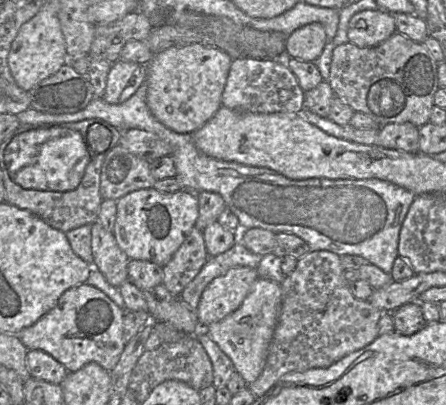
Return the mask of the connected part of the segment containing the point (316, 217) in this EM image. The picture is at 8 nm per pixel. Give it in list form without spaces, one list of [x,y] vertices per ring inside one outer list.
[[[145,81],[128,100],[121,104],[109,104],[102,98],[93,98],[84,109],[75,113],[45,114],[29,108],[16,116],[21,125],[63,125],[65,123],[75,123],[86,119],[98,118],[115,127],[120,132],[140,129],[154,133],[171,146],[172,153],[170,156],[176,168],[175,179],[182,187],[182,191],[189,192],[191,195],[197,195],[197,193],[202,191],[218,193],[223,198],[226,207],[236,215],[239,220],[239,225],[234,231],[236,244],[242,244],[242,236],[240,234],[242,229],[260,228],[274,233],[290,233],[306,241],[311,252],[325,250],[339,256],[362,256],[369,263],[391,274],[394,260],[398,256],[400,230],[411,204],[417,197],[415,193],[389,181],[376,178],[309,178],[293,180],[268,168],[246,166],[206,156],[196,148],[192,134],[176,133],[165,127],[151,114],[146,103],[146,94],[147,82]]]

